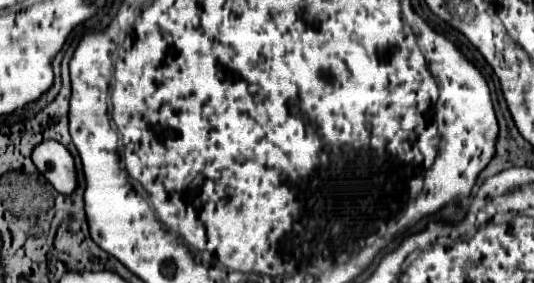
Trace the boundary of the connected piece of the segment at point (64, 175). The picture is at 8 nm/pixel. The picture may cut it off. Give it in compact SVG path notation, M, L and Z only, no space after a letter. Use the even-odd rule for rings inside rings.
M56 140L40 142L32 150L32 162L44 174L44 178L62 194L70 194L76 188L76 166L72 154Z

